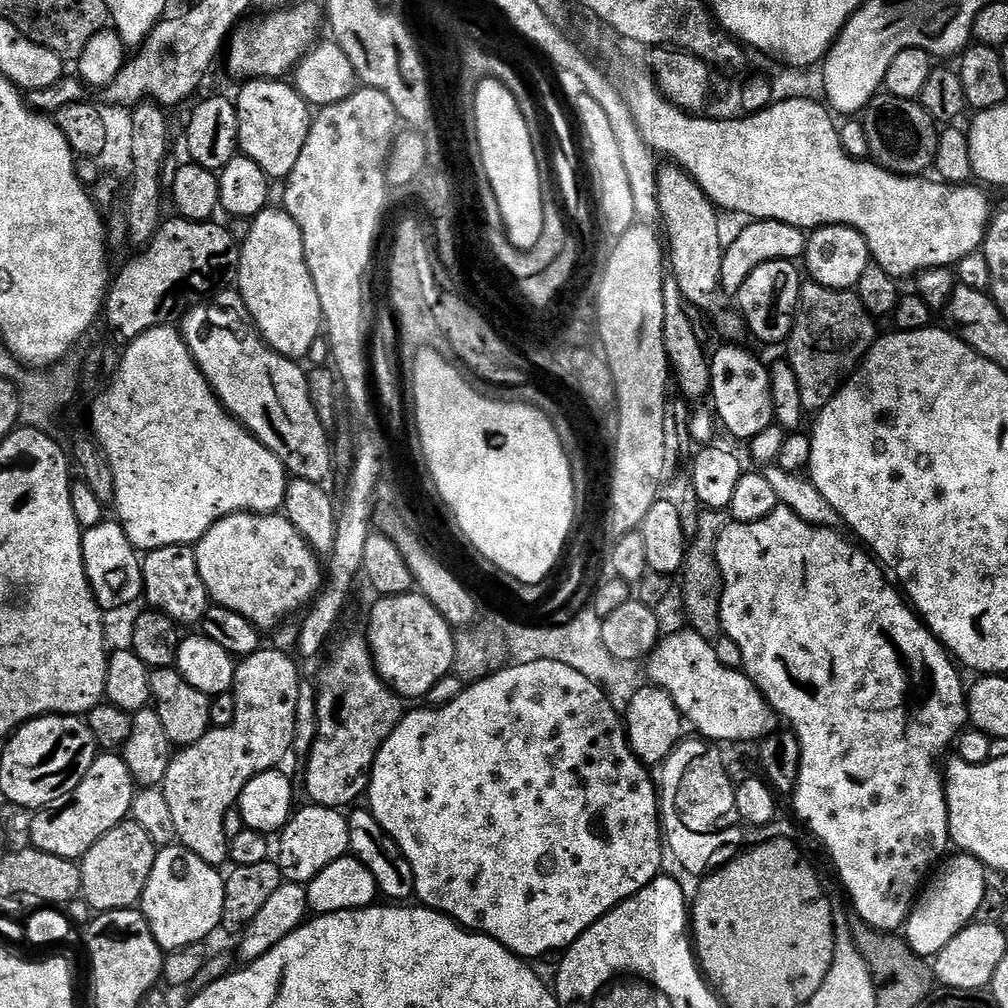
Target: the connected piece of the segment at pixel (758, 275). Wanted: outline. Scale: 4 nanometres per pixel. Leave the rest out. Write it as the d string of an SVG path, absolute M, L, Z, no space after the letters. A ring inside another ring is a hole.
M771 260L758 266L758 270L754 270L750 278L746 278L738 293L740 299L738 312L746 328L748 324L749 330L762 343L783 345L787 341L792 332L796 308L800 305L801 283L801 269L791 260Z

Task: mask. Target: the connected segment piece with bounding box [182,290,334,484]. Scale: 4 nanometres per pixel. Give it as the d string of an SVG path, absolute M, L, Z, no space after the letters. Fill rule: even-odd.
M220 290L207 301L208 308L189 307L182 316L182 335L200 373L212 385L216 399L223 404L228 415L235 416L256 439L261 440L274 455L284 463L285 469L297 480L309 480L321 483L331 472L334 472L334 448L330 443L329 429L318 418L310 402L308 389L308 372L300 369L295 360L286 358L270 348L260 337L260 332L248 317L247 310L239 291L224 292Z

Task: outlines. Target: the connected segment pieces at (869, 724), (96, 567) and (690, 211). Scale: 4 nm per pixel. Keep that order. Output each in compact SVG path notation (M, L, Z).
M783 506L776 507L769 516L758 522L729 523L718 538L718 566L724 579L720 626L723 635L738 642L738 650L742 650L744 659L743 671L764 695L769 708L777 717L785 716L792 723L789 724L791 731L796 733L796 740L800 744L800 769L796 775L795 789L790 796L796 807L797 818L824 843L825 850L832 855L836 872L848 891L847 899L855 915L863 918L871 928L892 932L903 929L904 921L922 891L922 885L929 879L933 869L945 859L949 851L947 848L950 848L942 761L949 755L947 752L960 739L961 732L965 731L968 724L966 684L960 681L961 669L954 663L944 645L924 625L923 620L910 607L909 601L895 587L892 589L888 585L888 580L884 577L885 569L863 547L857 546L851 539L848 541L846 537L839 536L840 534L830 528L819 528L810 522L802 522L798 514Z
M106 518L98 526L83 529L83 534L82 558L86 566L86 578L101 609L128 608L136 599L139 601L144 591L142 556L130 538L126 538L123 524Z
M671 162L665 165L657 171L657 184L660 217L668 231L666 260L670 265L670 274L678 282L684 302L710 310L722 297L720 283L726 240L720 237L721 213L688 172Z

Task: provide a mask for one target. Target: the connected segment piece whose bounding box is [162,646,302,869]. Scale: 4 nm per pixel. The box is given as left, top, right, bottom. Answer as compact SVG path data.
M273 646L261 647L260 651L243 657L236 665L236 713L234 722L225 728L212 728L198 742L181 747L175 753L166 770L166 778L162 791L170 806L171 817L177 831L179 847L190 850L202 858L210 867L219 869L220 864L227 865L228 835L224 833L226 814L233 811L240 803L242 790L246 790L246 782L263 772L271 772L284 755L292 752L294 742L295 711L302 679L300 668L291 655L280 653Z

